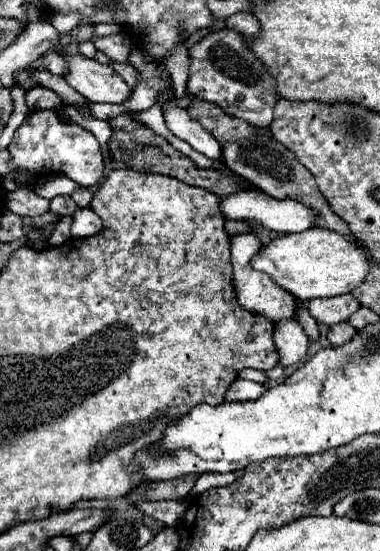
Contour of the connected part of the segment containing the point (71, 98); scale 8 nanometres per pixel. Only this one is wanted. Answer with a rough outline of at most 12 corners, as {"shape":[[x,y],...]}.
{"shape":[[36,70],[36,86],[54,90],[64,104],[86,104],[86,98],[76,94],[64,78]]}

